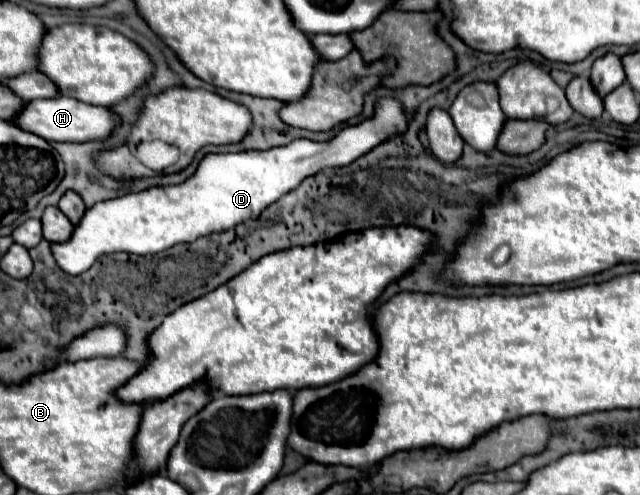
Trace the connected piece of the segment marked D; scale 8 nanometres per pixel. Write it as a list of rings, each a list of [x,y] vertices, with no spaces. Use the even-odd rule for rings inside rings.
[[[380,98],[376,102],[376,114],[370,120],[364,120],[356,126],[344,128],[338,136],[334,136],[328,142],[314,142],[314,140],[294,140],[288,146],[278,146],[270,150],[244,150],[234,154],[206,154],[192,178],[188,178],[184,184],[178,186],[154,186],[142,192],[126,194],[120,198],[104,200],[94,204],[86,210],[82,222],[74,228],[74,234],[68,242],[62,244],[50,244],[52,256],[58,262],[58,266],[64,272],[70,274],[82,274],[86,272],[94,260],[102,254],[110,252],[132,252],[132,254],[158,254],[162,250],[172,248],[180,242],[194,242],[200,236],[208,236],[212,232],[226,232],[238,224],[244,224],[248,220],[256,220],[262,210],[266,210],[272,202],[294,190],[306,176],[314,176],[320,170],[336,168],[336,166],[348,166],[362,154],[370,152],[380,142],[388,140],[390,136],[398,136],[408,128],[404,108],[394,98]]]

